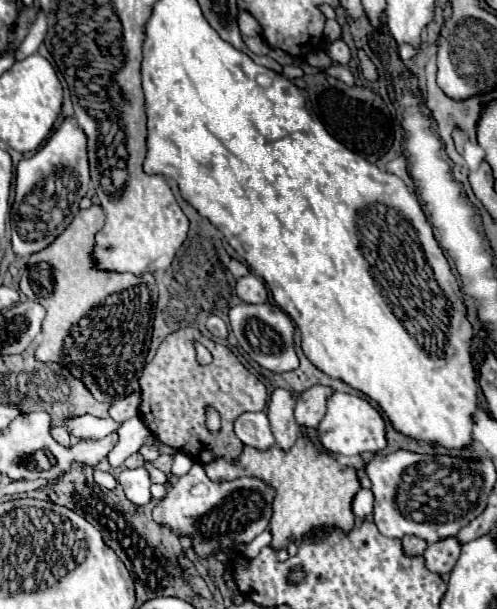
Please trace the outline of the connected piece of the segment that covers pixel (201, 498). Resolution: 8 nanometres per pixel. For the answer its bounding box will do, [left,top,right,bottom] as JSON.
[153,463,273,557]

